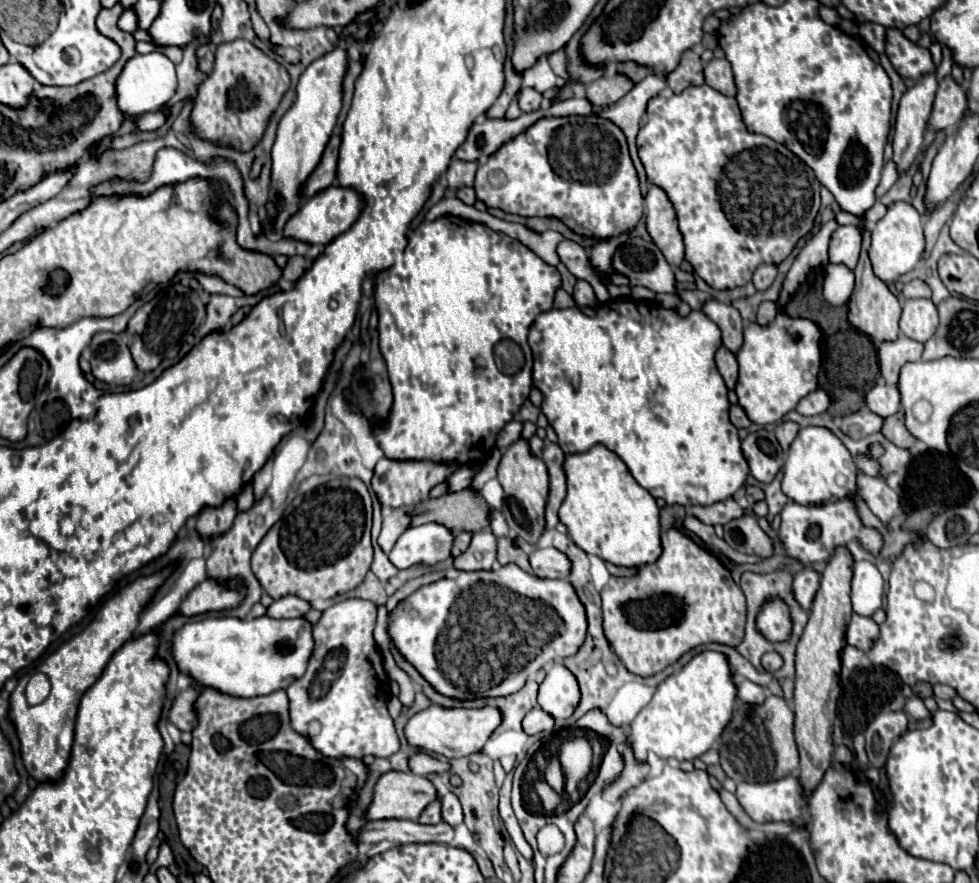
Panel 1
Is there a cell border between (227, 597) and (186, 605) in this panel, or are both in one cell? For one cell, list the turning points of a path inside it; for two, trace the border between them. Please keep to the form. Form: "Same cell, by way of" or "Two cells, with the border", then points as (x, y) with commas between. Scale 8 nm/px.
Same cell, by way of (216, 599), (192, 598)

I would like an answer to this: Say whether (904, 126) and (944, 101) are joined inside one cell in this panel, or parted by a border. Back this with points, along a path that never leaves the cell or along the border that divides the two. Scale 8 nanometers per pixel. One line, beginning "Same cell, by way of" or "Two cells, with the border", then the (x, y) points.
Two cells, with the border (927, 130), (926, 121), (929, 121), (929, 116), (932, 112), (933, 102), (935, 101), (935, 96), (938, 90), (938, 81)

